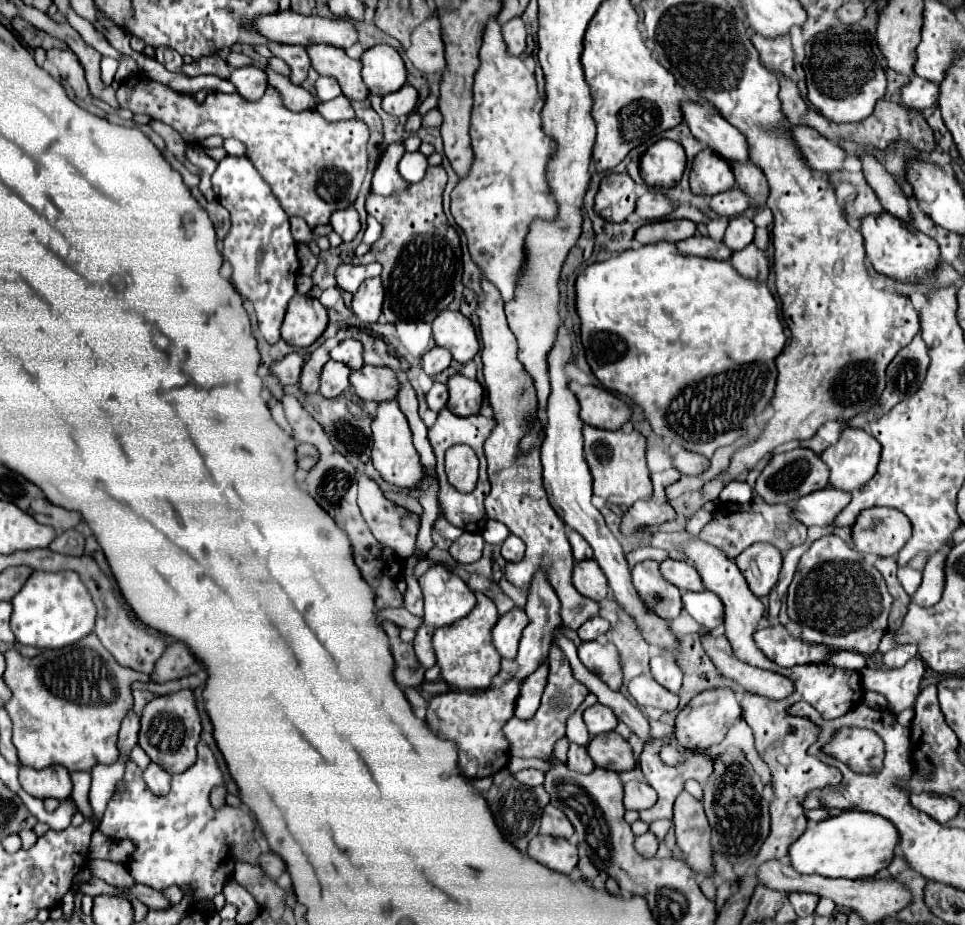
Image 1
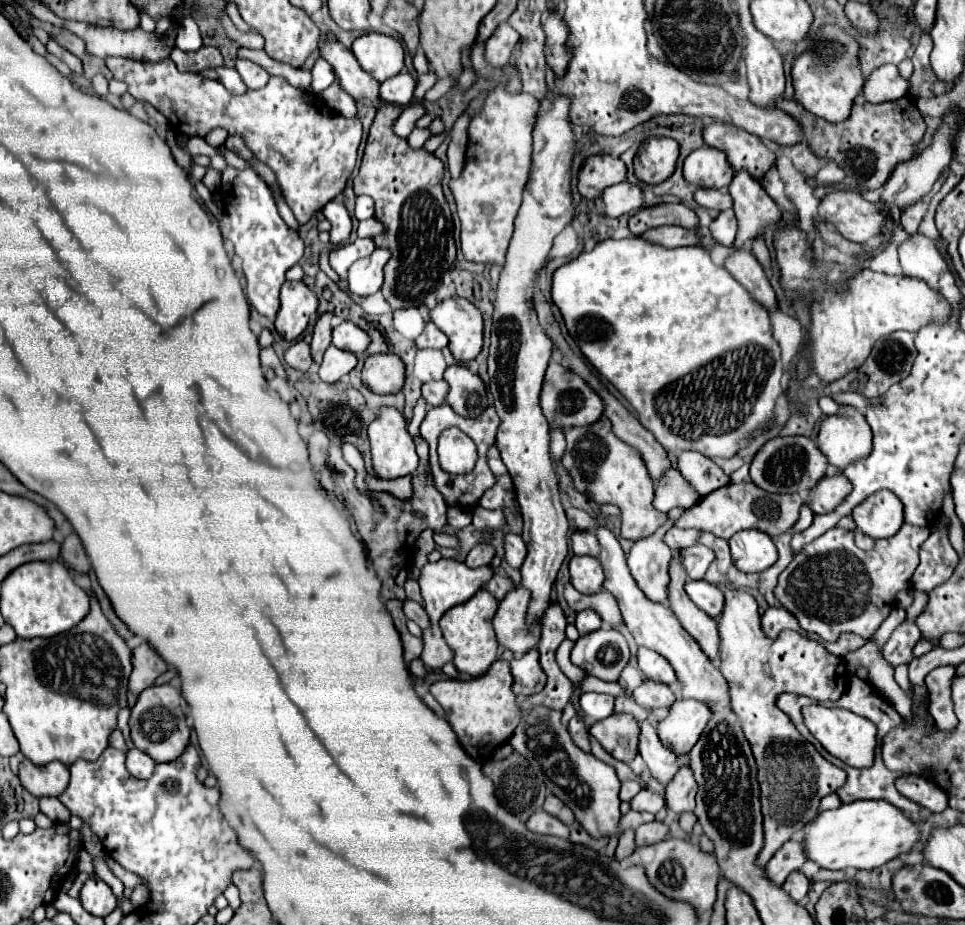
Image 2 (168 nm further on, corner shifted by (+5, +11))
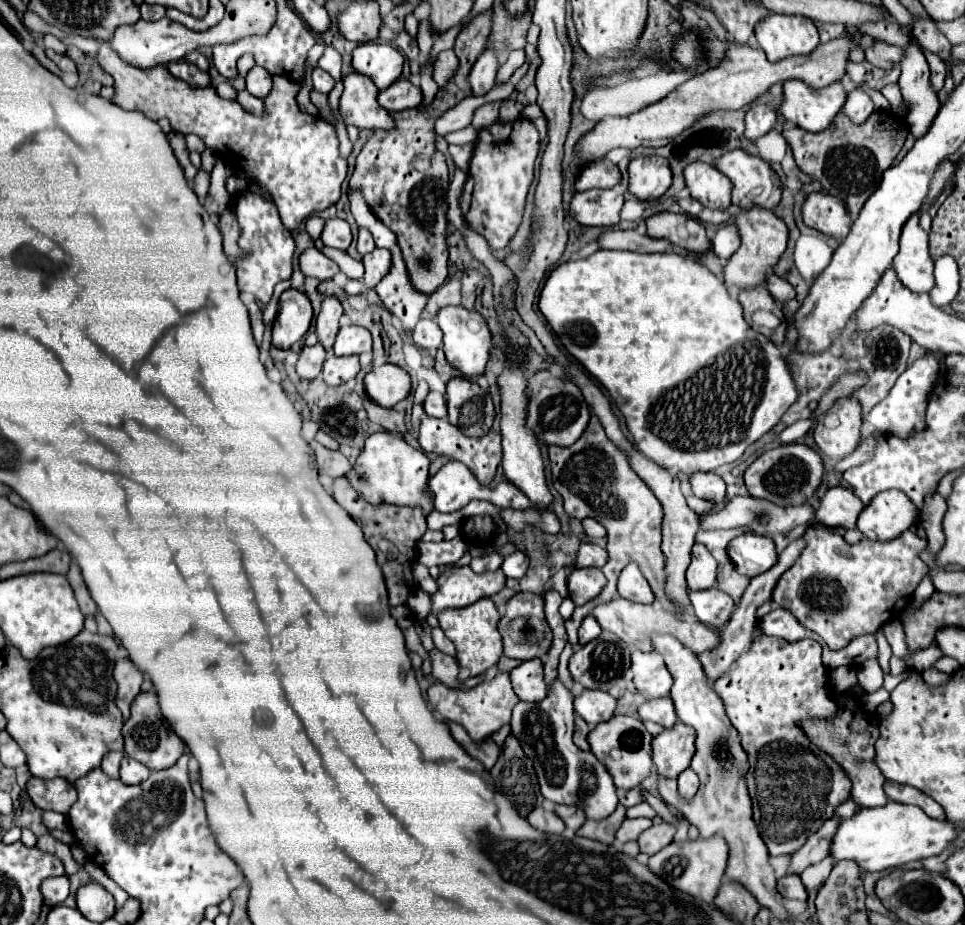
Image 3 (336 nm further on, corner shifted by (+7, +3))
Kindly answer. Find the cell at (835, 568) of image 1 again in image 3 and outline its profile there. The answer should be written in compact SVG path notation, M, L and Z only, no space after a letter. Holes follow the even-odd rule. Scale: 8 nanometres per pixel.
M809 526L803 534L805 548L801 550L795 564L783 572L771 600L779 606L789 610L805 628L817 632L831 650L845 648L853 638L863 634L875 634L879 626L887 620L897 618L909 604L917 584L927 574L927 564L919 558L919 552L927 546L923 538L915 536L911 530L903 532L895 540L875 542L875 540L861 540L857 544L847 544L843 536L829 532L821 526Z

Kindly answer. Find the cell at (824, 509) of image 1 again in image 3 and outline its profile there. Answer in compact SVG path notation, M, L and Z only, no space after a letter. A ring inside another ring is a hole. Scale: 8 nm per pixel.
M845 486L829 488L821 500L819 510L815 512L815 520L827 528L855 528L855 522L865 504L853 494L853 490Z

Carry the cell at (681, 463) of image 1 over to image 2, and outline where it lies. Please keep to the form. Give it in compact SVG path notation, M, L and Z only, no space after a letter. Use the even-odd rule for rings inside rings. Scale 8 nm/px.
M687 450L679 456L679 470L683 478L701 494L707 496L709 492L725 486L729 482L729 476L723 474L723 470L709 458L705 458L699 452Z

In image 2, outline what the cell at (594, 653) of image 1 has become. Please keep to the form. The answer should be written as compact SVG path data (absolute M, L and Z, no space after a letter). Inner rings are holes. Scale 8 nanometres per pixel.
M599 628L583 634L571 650L571 662L591 676L617 682L621 670L629 662L627 640L613 628Z

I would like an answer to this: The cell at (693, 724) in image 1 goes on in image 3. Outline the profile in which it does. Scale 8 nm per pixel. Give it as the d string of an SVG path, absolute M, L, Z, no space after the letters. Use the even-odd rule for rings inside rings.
M677 722L675 728L663 730L653 738L653 762L659 776L677 778L691 762L695 754L695 736L683 724Z

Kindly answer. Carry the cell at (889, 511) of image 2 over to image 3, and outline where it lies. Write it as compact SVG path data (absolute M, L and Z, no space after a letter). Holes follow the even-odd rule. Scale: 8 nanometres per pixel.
M899 490L879 492L861 512L857 528L871 540L893 540L917 518L915 504Z

